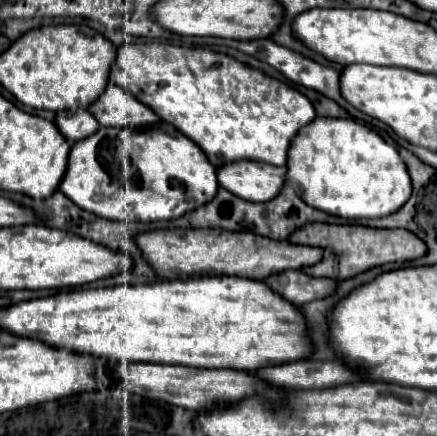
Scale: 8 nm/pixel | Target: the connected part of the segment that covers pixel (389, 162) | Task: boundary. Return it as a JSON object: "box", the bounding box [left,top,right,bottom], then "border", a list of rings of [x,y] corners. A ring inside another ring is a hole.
{"box":[285,116,411,220],"border":[[[317,116],[303,126],[287,150],[285,182],[309,206],[349,220],[393,214],[411,194],[411,178],[397,150],[377,132],[349,118]]]}

